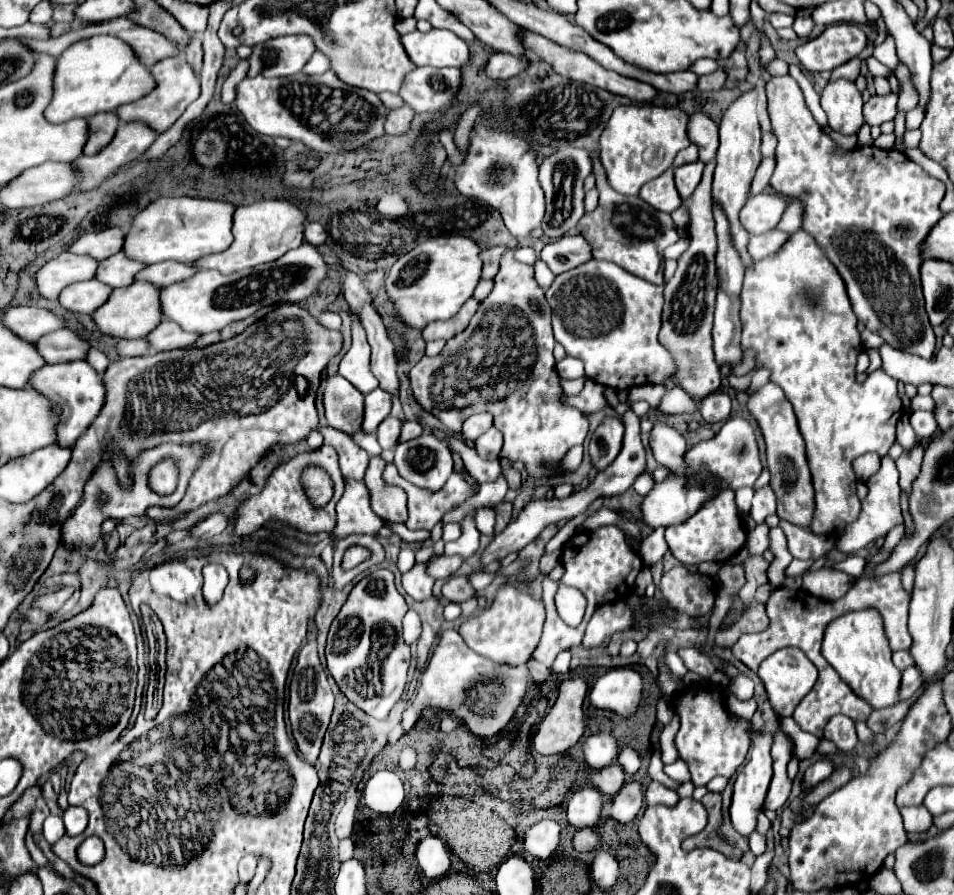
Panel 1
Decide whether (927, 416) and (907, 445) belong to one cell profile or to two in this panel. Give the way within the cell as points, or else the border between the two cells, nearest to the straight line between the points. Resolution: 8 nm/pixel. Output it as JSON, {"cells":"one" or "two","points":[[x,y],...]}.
{"cells":"two","points":[[910,414],[911,427],[913,427],[919,440],[922,442]]}

